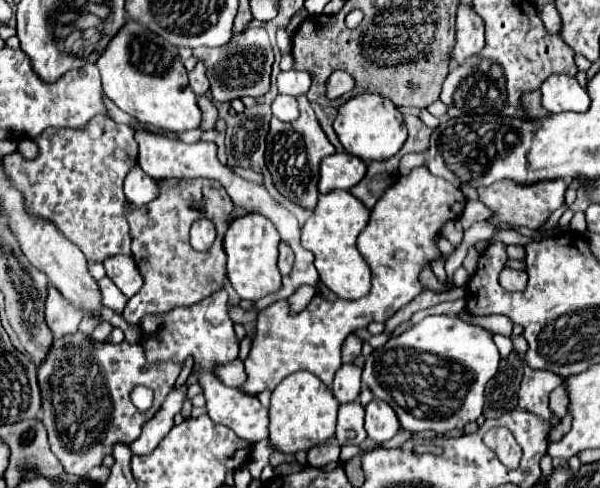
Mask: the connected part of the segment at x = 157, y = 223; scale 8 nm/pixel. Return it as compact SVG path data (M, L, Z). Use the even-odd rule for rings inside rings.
M160 178L156 180L160 194L150 202L144 204L142 208L132 208L128 202L124 202L124 218L130 226L130 238L132 238L132 258L144 278L144 286L136 296L132 296L124 308L124 318L128 324L138 324L142 316L146 314L160 314L168 312L178 306L190 306L200 302L202 298L214 294L216 290L224 288L226 280L226 252L224 252L224 234L234 220L234 204L228 196L228 192L222 188L218 180L210 178ZM208 218L216 226L216 242L208 252L198 252L190 246L188 240L188 230L192 222Z

